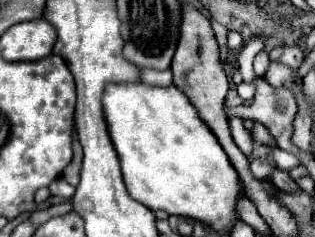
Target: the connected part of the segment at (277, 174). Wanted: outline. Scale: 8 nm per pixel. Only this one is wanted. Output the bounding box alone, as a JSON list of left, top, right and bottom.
[268,169,298,193]

